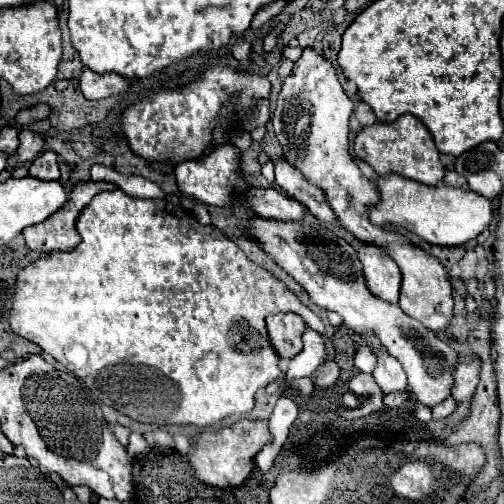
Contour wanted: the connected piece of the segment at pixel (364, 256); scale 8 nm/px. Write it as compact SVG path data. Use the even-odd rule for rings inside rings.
M370 244L358 252L358 258L364 266L366 286L370 292L386 302L398 302L402 272L398 272L398 264L394 264L392 256L388 256L384 248Z

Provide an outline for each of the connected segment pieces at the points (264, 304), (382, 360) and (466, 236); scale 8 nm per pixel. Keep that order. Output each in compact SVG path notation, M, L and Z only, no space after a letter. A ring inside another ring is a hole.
M122 190L114 192L102 192L92 198L90 206L86 206L76 222L78 234L82 242L72 252L52 252L40 256L30 266L22 268L16 282L16 294L12 298L12 312L10 312L10 326L16 334L24 336L26 340L38 344L44 352L48 352L52 358L62 362L68 370L72 370L78 378L86 382L86 386L100 396L100 400L106 406L116 408L118 412L148 424L158 422L170 422L170 424L184 424L184 426L198 426L206 428L212 424L220 424L228 416L246 416L254 408L254 396L260 388L266 388L270 382L276 382L282 376L282 370L278 366L280 356L270 344L270 336L266 330L266 316L294 312L302 316L307 326L326 335L326 329L322 320L308 307L304 306L280 280L276 280L268 270L254 264L246 258L246 254L228 240L218 228L214 226L202 226L186 208L174 206L166 200L140 200L124 194ZM72 344L88 350L88 362L84 368L74 368L70 362L66 362L65 354L69 352Z
M370 338L376 354L378 354L378 366L376 370L372 372L376 384L380 386L380 390L384 394L390 394L390 392L410 392L410 386L408 386L408 378L402 370L402 366L398 364L398 360L394 360L392 356L388 356L384 352L384 348L374 340Z
M386 174L376 180L376 188L380 192L380 202L368 208L370 222L378 226L400 226L430 244L440 246L458 246L472 238L476 238L484 226L490 224L492 208L490 200L484 196L464 190L464 188L450 188L444 184L438 186L422 186L410 178L394 174Z

